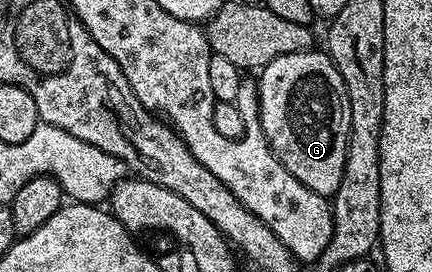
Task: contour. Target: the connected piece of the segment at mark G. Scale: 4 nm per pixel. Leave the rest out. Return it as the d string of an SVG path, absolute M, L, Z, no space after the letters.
M319 48L289 52L289 56L277 56L263 67L257 78L259 87L259 115L263 135L281 164L305 188L324 196L333 196L341 184L345 172L345 156L349 140L349 100L345 80L326 52Z

